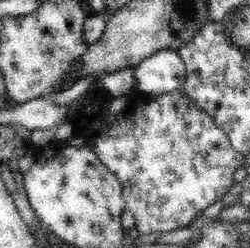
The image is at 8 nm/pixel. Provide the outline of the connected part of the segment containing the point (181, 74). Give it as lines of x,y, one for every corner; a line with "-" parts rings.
161,50
151,57
140,61
139,65
133,67
133,90
138,95
148,97
159,97
163,92
179,90
185,81
185,64
183,58
177,54
177,50

